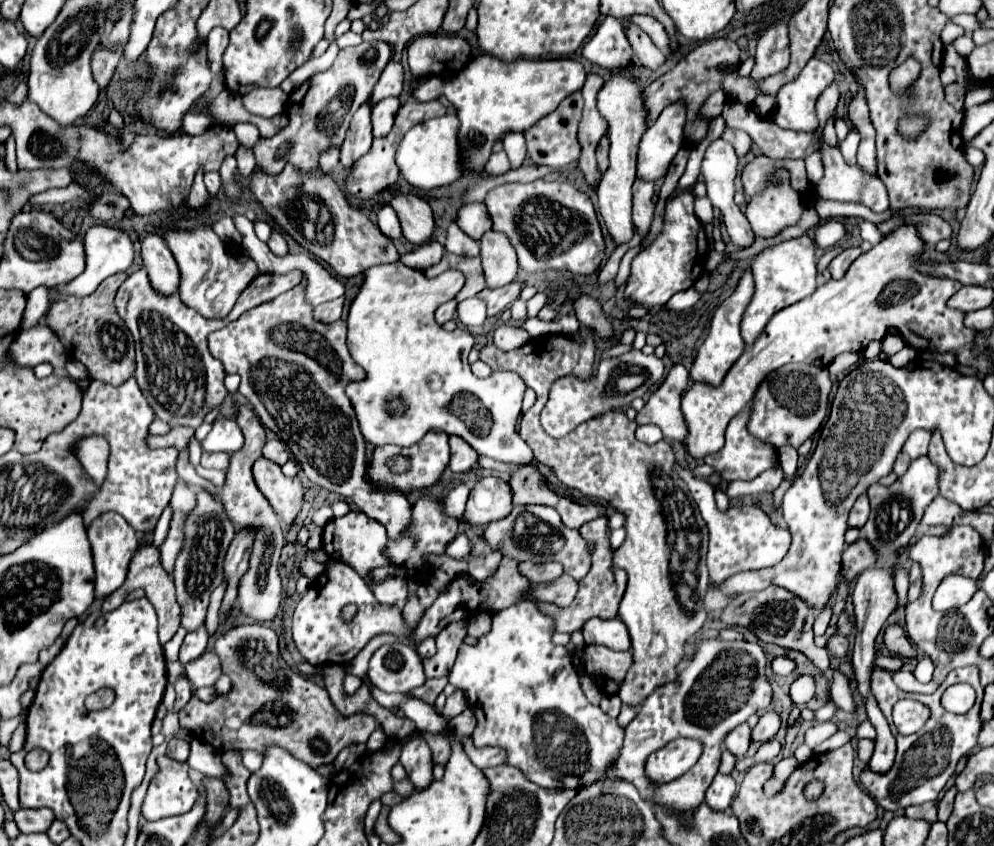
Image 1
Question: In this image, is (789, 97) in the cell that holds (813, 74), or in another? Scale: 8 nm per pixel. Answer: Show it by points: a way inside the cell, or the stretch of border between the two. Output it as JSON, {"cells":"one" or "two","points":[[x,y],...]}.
{"cells":"one","points":[[805,89]]}

